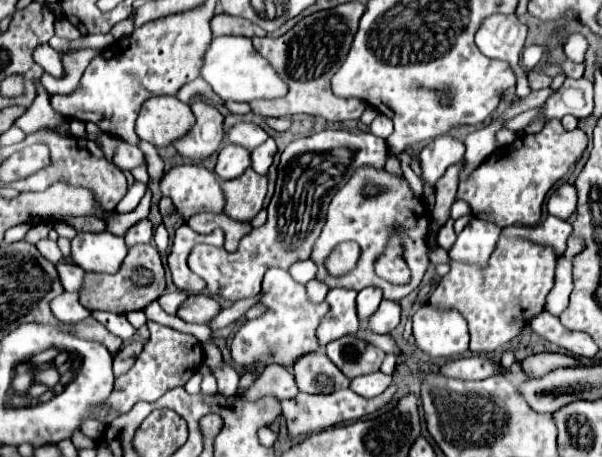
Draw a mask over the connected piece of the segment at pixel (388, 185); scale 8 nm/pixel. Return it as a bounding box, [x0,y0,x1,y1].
[311,165,431,301]

